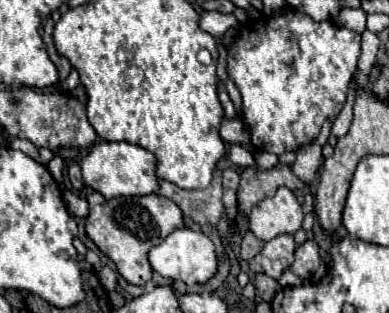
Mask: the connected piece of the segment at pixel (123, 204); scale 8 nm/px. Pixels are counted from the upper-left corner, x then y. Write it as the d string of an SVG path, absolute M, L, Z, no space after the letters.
M91 193L87 197L89 201L89 217L85 223L87 237L99 247L101 253L105 253L117 267L119 275L131 283L145 287L145 283L151 279L153 269L147 261L149 249L159 245L171 231L183 227L183 213L181 209L155 193L143 195L143 197L115 197L105 199L101 193Z

